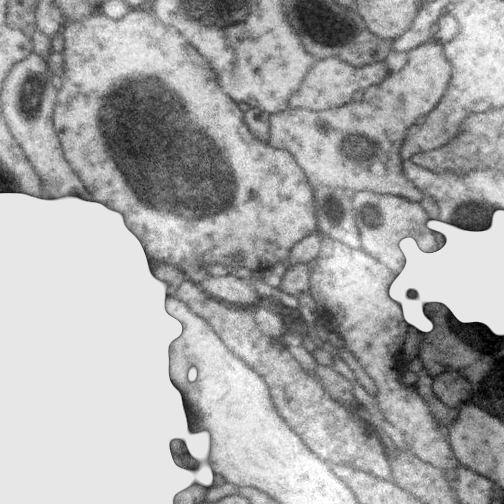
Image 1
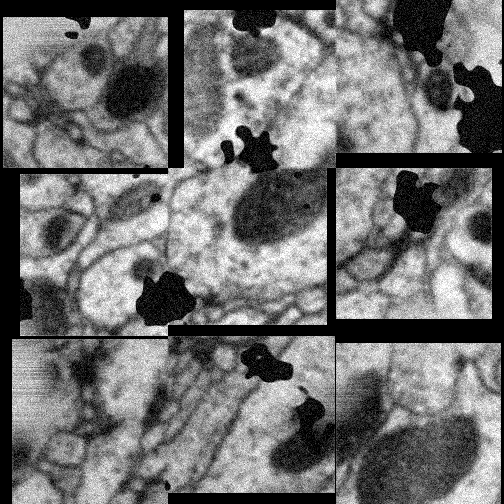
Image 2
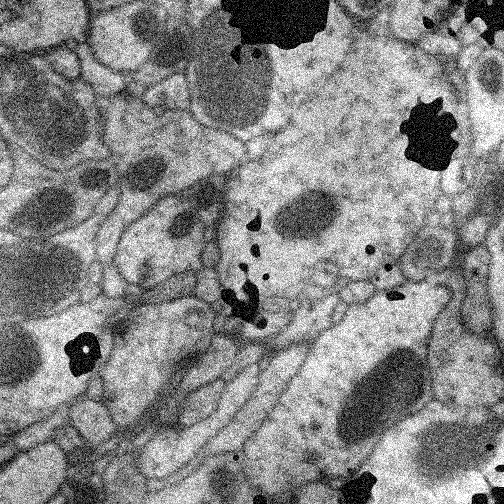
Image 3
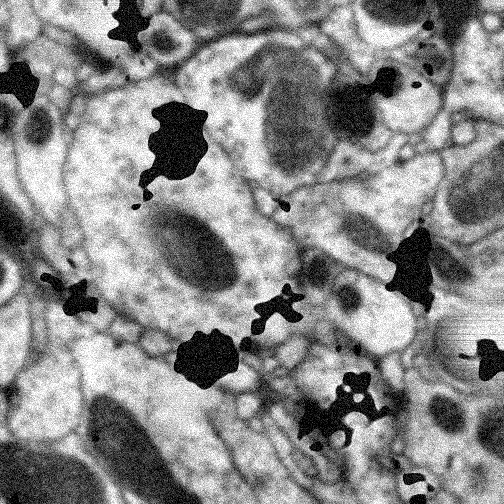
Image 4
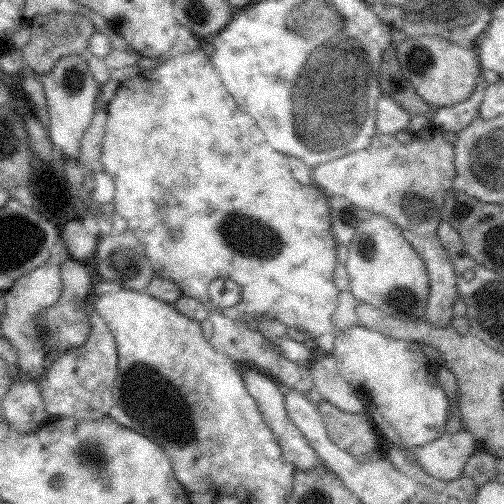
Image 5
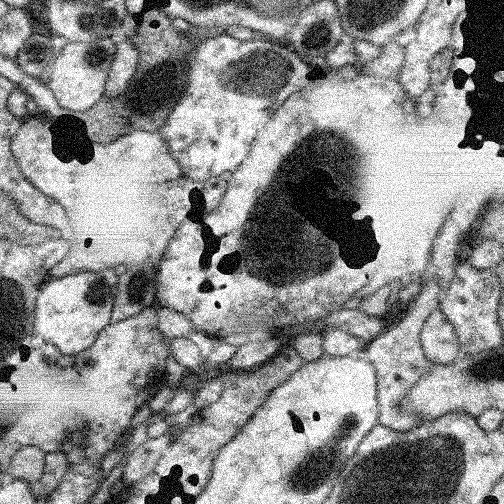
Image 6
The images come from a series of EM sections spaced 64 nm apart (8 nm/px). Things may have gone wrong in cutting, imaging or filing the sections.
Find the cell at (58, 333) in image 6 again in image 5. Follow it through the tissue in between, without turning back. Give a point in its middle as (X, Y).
(386, 271)

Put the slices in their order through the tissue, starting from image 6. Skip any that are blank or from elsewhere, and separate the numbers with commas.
6, 1, 2, 4, 3, 5

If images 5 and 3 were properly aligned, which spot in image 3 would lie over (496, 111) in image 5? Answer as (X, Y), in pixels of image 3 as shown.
(63, 76)

